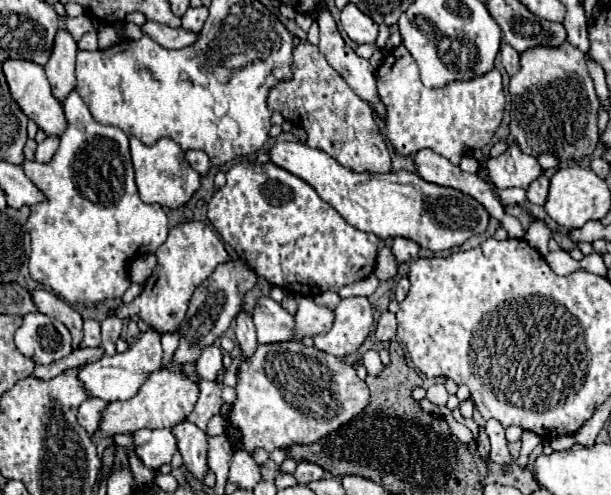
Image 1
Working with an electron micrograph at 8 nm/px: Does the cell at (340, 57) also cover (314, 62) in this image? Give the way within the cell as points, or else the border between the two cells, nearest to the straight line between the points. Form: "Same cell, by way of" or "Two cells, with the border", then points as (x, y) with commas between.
Two cells, with the border (318, 46), (328, 65), (340, 73), (344, 81), (364, 101), (367, 101), (374, 111)

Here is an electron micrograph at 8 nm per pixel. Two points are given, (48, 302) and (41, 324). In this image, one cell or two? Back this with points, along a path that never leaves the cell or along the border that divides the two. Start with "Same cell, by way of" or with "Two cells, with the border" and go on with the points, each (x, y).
Two cells, with the border (37, 312), (54, 317), (54, 319), (64, 323), (70, 330), (73, 350)

